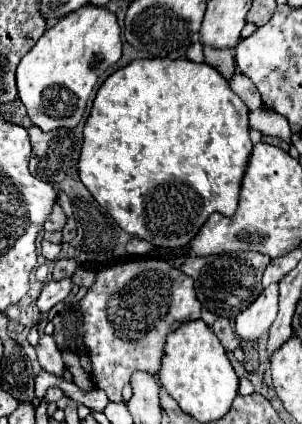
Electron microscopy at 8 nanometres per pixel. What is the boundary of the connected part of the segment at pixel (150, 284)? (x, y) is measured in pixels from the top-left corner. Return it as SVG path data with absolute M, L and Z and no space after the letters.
M132 259L132 261L124 261L124 263L102 269L96 275L94 285L88 289L88 293L80 301L84 345L92 361L90 377L92 377L94 387L106 391L108 401L122 403L122 387L130 381L132 373L146 371L152 377L156 377L162 365L164 343L166 343L168 333L172 333L186 321L200 319L200 307L202 305L194 293L194 281L164 259Z

